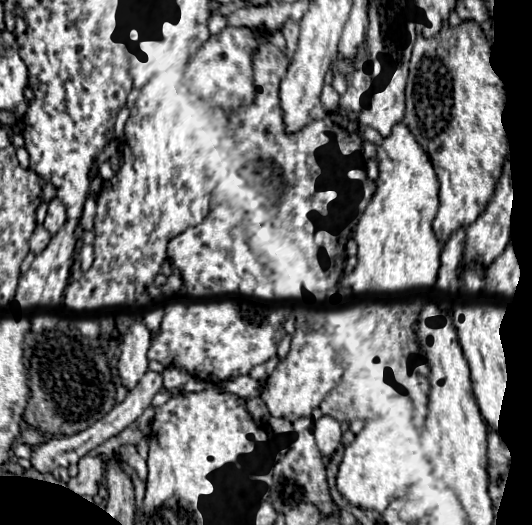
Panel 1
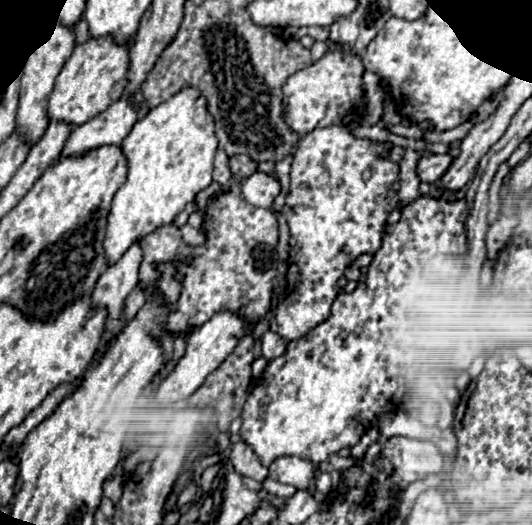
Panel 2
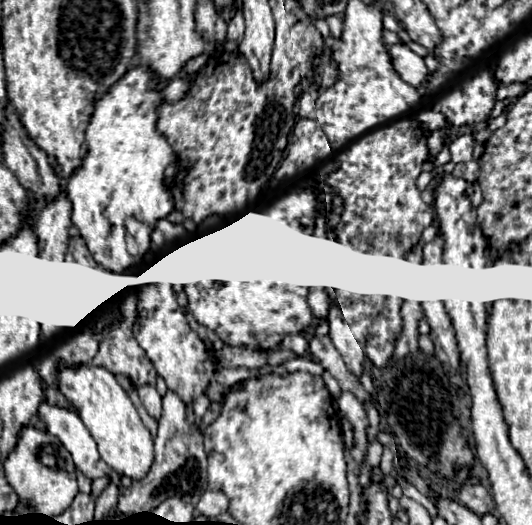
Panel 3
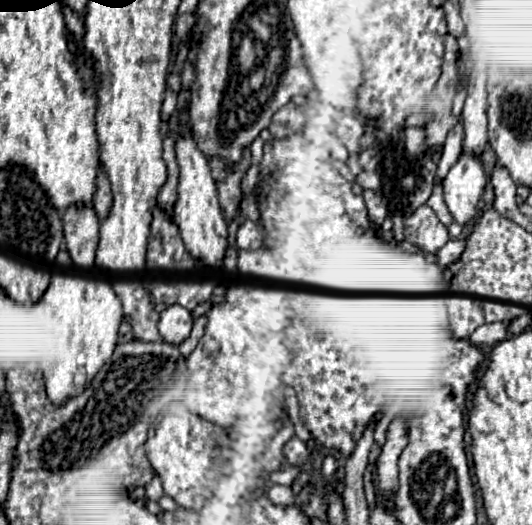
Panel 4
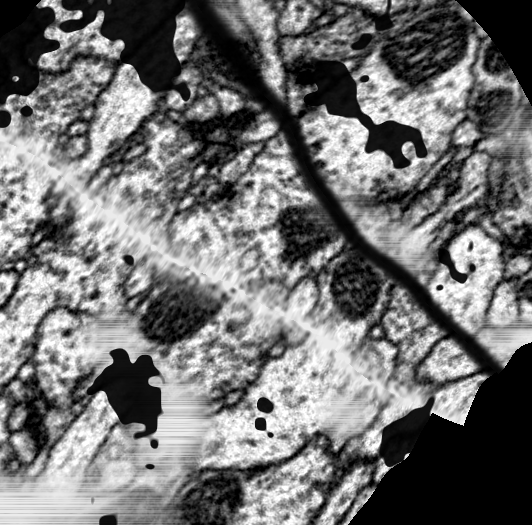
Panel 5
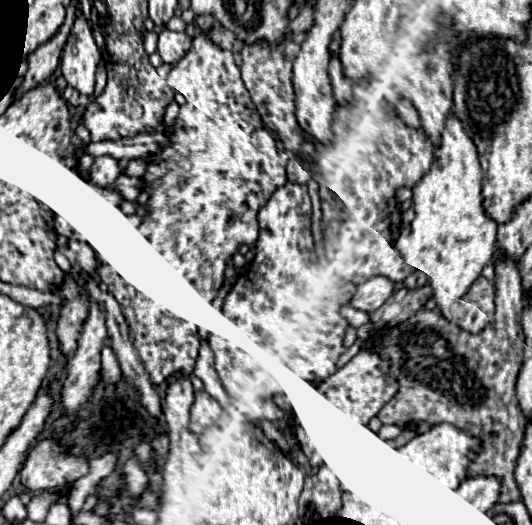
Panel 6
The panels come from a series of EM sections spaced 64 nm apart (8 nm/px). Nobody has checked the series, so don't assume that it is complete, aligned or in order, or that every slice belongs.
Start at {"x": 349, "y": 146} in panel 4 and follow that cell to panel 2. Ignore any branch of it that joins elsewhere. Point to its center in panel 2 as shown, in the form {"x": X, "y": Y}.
{"x": 297, "y": 508}

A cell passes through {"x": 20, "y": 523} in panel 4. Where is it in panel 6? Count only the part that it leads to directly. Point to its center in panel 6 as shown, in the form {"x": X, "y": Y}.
{"x": 469, "y": 381}

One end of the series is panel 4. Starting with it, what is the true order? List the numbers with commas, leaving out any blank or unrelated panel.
4, 2, 6, 3, 1, 5

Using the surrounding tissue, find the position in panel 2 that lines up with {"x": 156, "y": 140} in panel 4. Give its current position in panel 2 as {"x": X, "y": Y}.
{"x": 145, "y": 380}

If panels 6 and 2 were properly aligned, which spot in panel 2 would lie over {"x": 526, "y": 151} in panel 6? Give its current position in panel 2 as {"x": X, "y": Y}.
{"x": 55, "y": 212}

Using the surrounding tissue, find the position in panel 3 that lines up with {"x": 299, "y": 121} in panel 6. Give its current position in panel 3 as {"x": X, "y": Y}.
{"x": 274, "y": 78}

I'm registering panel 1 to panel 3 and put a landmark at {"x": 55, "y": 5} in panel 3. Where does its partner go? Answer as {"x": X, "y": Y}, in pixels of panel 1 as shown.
{"x": 457, "y": 79}

